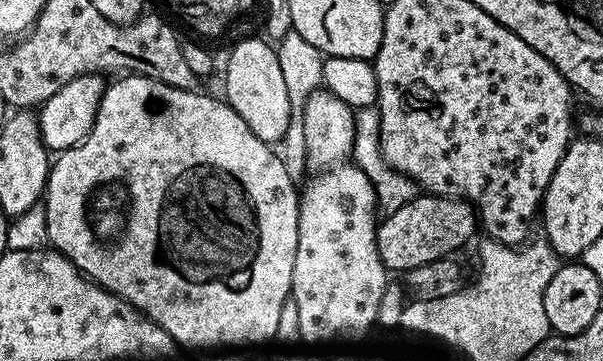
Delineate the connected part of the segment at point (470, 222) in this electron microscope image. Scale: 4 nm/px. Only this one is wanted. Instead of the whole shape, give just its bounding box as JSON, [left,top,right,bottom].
[376,193,478,273]

